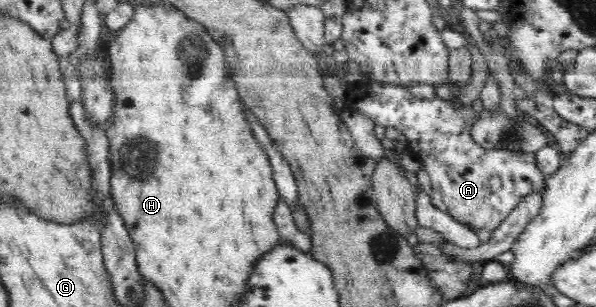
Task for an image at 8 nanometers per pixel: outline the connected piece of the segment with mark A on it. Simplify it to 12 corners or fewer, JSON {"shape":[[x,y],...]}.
{"shape":[[364,81],[345,107],[407,135],[433,205],[491,233],[544,189],[534,153],[483,149],[471,106]]}

